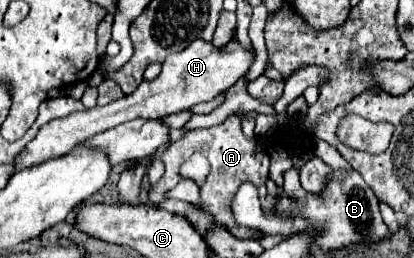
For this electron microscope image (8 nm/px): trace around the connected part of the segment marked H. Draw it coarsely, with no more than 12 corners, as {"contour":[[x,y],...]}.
{"contour":[[195,39],[157,79],[43,125],[17,171],[137,117],[211,101],[243,77],[241,43]]}

